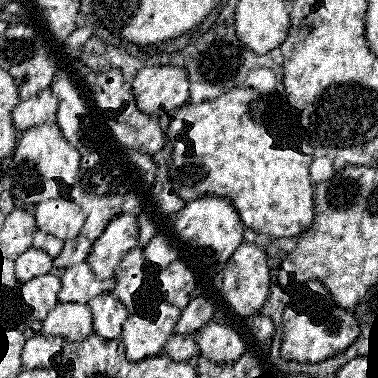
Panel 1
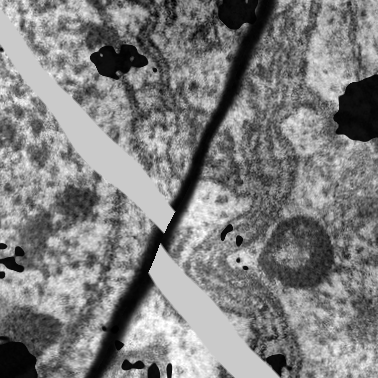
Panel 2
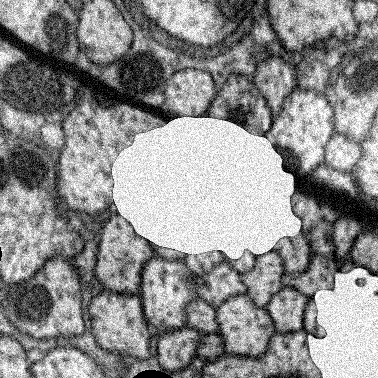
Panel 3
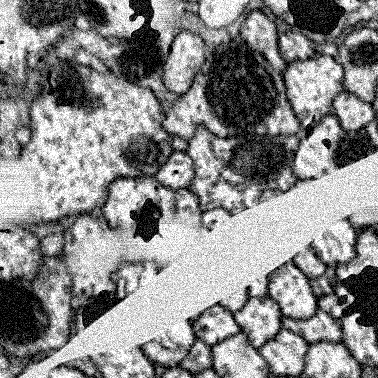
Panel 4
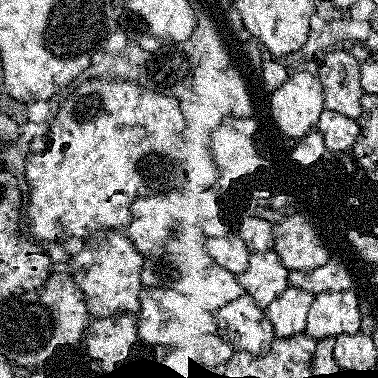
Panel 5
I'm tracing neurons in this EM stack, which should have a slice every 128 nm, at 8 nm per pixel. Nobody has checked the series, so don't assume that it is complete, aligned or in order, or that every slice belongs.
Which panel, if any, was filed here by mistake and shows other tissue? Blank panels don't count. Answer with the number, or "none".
2

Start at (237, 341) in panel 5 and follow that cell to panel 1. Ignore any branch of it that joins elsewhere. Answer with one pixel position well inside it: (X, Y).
(144, 334)

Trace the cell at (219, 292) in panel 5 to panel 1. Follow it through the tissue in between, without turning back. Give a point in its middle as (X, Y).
(175, 282)

